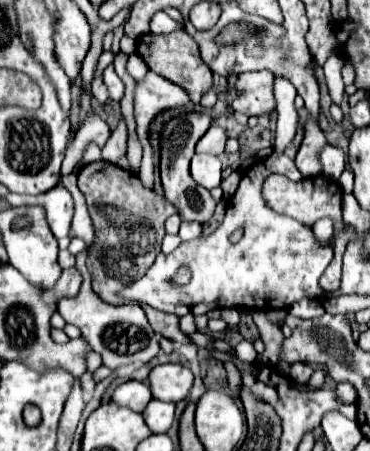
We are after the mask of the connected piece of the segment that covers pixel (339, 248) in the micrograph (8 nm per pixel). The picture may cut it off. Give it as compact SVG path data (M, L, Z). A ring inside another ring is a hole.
M270 175L264 183L264 197L268 201L268 205L272 205L272 209L276 209L278 213L290 215L292 219L312 227L318 219L322 217L330 217L334 221L334 259L332 263L326 267L320 285L326 293L334 293L340 287L340 277L342 277L342 255L346 251L346 245L350 243L350 239L354 239L354 231L350 227L344 225L342 221L342 189L334 179L326 179L326 175L314 175L310 179L302 179L302 181L290 181L284 175Z

